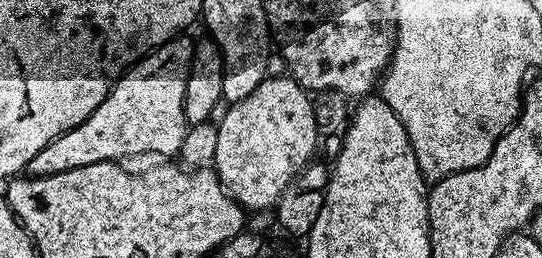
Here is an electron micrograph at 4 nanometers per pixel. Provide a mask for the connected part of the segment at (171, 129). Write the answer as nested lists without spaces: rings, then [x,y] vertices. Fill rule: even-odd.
[[[178,35],[172,37],[167,43],[145,54],[136,65],[126,68],[121,76],[112,82],[107,99],[79,123],[71,131],[59,135],[35,159],[31,159],[27,173],[30,177],[47,177],[55,175],[59,171],[71,171],[75,167],[87,167],[91,163],[103,163],[104,161],[120,162],[121,157],[141,157],[144,153],[158,153],[158,158],[169,159],[172,155],[180,154],[185,138],[187,122],[183,115],[183,95],[187,87],[187,75],[193,58],[194,38]]]

